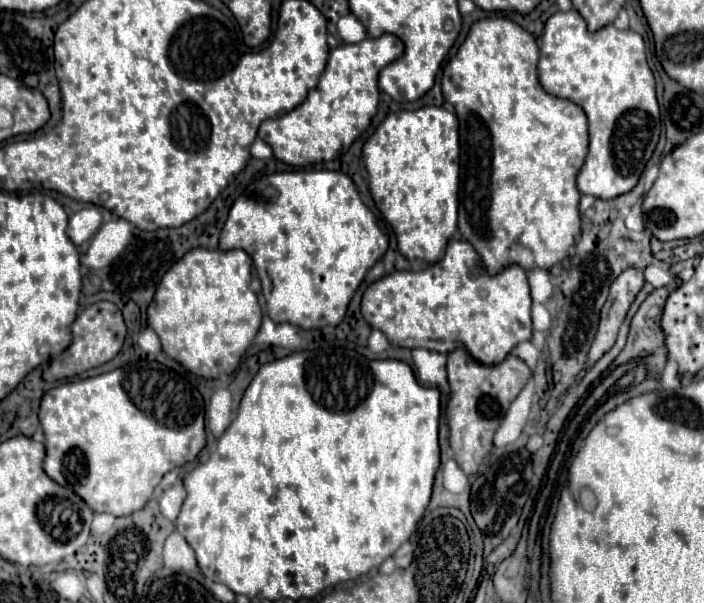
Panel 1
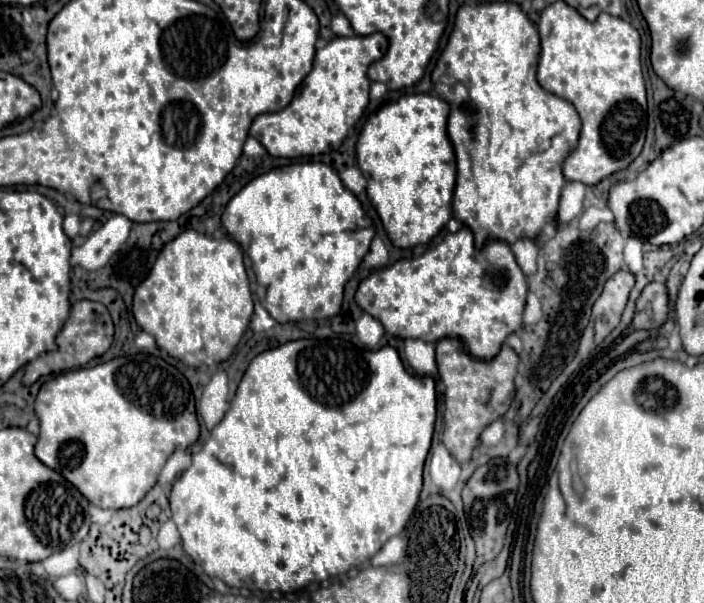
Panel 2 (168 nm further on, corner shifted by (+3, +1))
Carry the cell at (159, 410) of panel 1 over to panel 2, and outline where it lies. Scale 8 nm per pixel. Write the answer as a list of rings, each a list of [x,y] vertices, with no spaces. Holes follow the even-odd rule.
[[[148,353],[116,357],[94,367],[80,367],[56,375],[40,387],[34,411],[40,419],[34,455],[76,485],[92,505],[102,509],[134,507],[154,487],[166,459],[176,449],[188,449],[196,443],[200,433],[190,383],[176,367]]]

